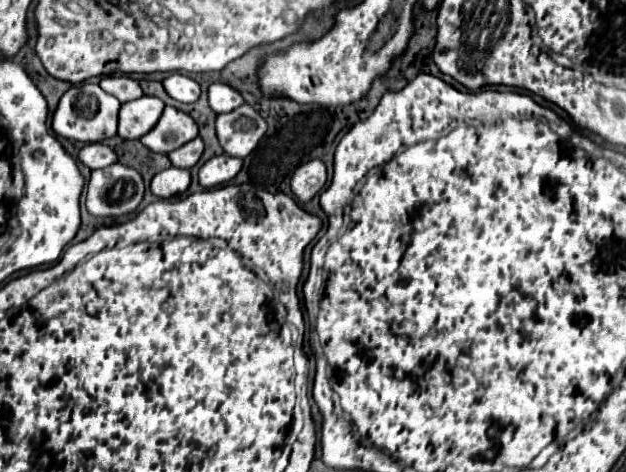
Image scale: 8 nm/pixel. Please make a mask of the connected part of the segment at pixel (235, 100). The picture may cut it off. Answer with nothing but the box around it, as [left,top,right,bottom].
[208,83,244,113]

